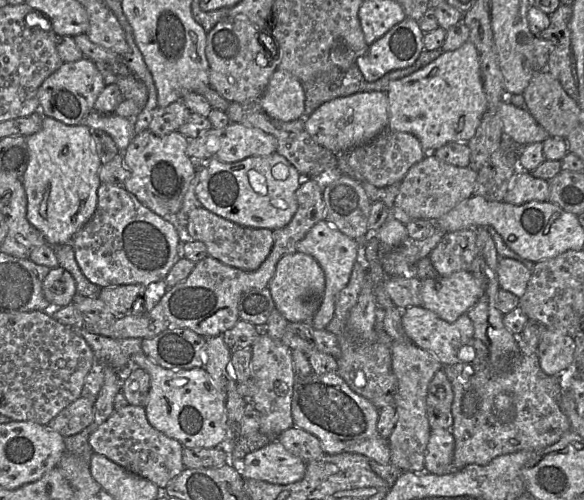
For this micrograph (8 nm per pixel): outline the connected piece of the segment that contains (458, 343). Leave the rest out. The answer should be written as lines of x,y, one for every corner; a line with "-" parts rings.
413,306
402,310
402,324
410,341
430,353
443,366
458,362
471,362
474,357
474,349
465,347
473,339
477,339
474,337
474,327
467,314
461,315
455,322
449,323
422,306

